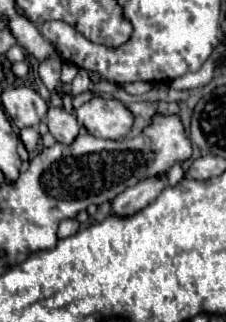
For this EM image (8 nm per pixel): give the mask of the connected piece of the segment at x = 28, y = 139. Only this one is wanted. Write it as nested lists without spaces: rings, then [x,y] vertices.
[[[24,127],[24,129],[20,131],[20,139],[22,139],[22,143],[24,143],[26,151],[28,151],[28,153],[32,153],[32,151],[38,147],[40,135],[38,135],[38,131],[36,131],[34,127]]]

